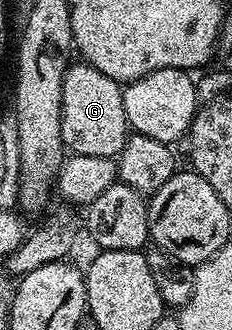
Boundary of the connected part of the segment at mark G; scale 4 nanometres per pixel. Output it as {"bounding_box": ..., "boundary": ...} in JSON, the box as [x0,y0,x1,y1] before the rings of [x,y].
{"bounding_box":[60,60,128,159],"boundary":[[[81,60],[71,61],[62,85],[60,132],[63,147],[70,154],[117,159],[128,137],[128,123],[122,99],[123,87]]]}

